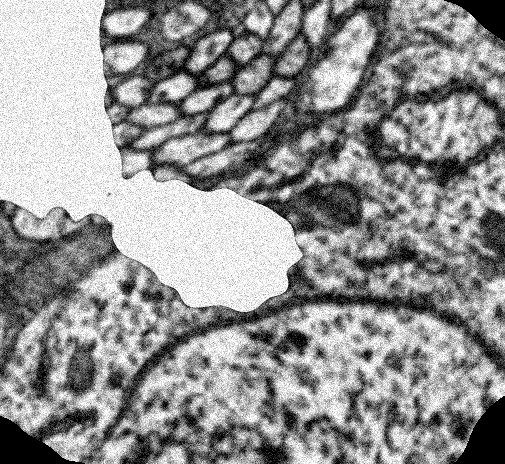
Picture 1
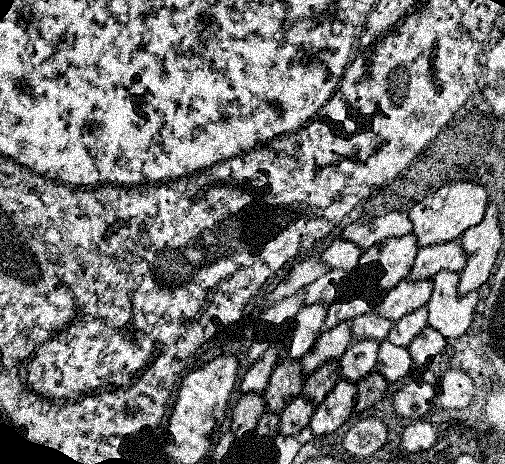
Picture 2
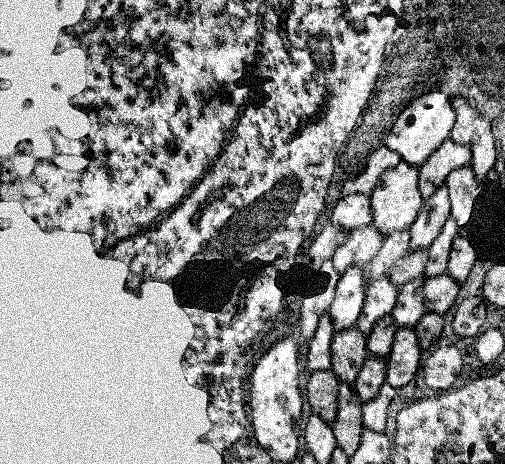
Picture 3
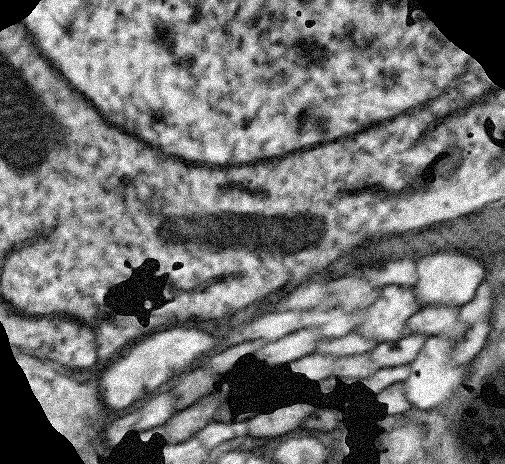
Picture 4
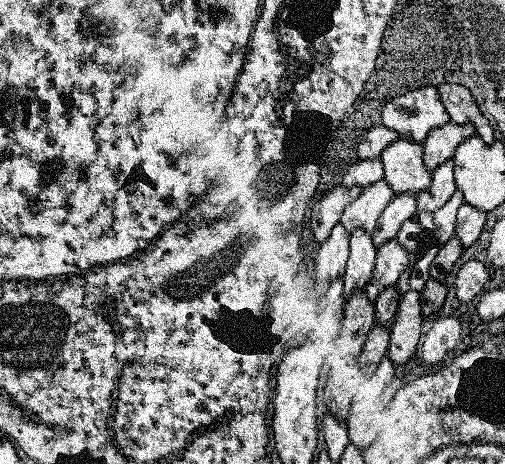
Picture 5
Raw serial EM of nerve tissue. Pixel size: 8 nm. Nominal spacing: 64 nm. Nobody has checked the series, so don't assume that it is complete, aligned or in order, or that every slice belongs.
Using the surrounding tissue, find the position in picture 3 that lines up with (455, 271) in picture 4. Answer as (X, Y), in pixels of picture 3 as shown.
(420, 114)

